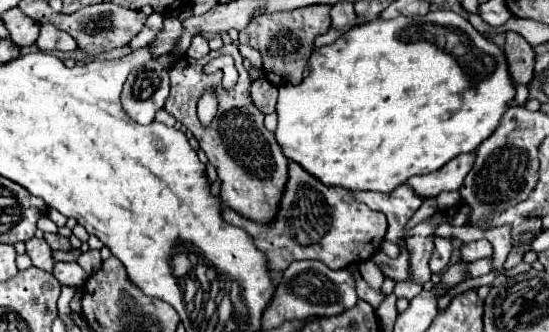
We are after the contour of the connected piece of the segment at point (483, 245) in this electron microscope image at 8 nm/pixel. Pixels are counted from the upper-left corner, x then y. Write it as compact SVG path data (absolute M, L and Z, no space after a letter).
M476 240L462 246L462 260L466 262L474 262L484 256L492 256L492 244L488 240Z

